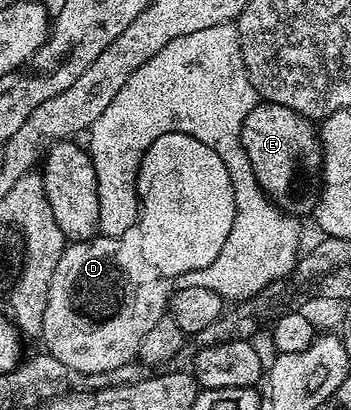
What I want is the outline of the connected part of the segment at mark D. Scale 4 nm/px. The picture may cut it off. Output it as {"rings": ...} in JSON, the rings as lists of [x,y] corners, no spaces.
{"rings":[[[162,134],[154,139],[146,153],[143,154],[142,163],[139,166],[138,181],[136,183],[139,195],[139,217],[135,223],[117,238],[100,234],[94,239],[86,239],[80,243],[68,242],[61,253],[61,261],[57,261],[57,269],[53,271],[53,281],[49,281],[49,301],[45,305],[45,321],[43,322],[42,342],[47,342],[46,354],[51,355],[61,365],[65,365],[68,372],[80,371],[83,377],[96,375],[102,371],[112,371],[121,365],[132,362],[138,356],[139,346],[145,341],[149,329],[161,321],[161,317],[168,314],[171,288],[168,281],[183,274],[197,273],[201,268],[207,268],[217,259],[225,240],[229,237],[229,230],[232,229],[233,217],[236,216],[236,198],[233,195],[232,177],[225,167],[224,161],[215,150],[212,144],[208,144],[198,136],[181,134]]]}

